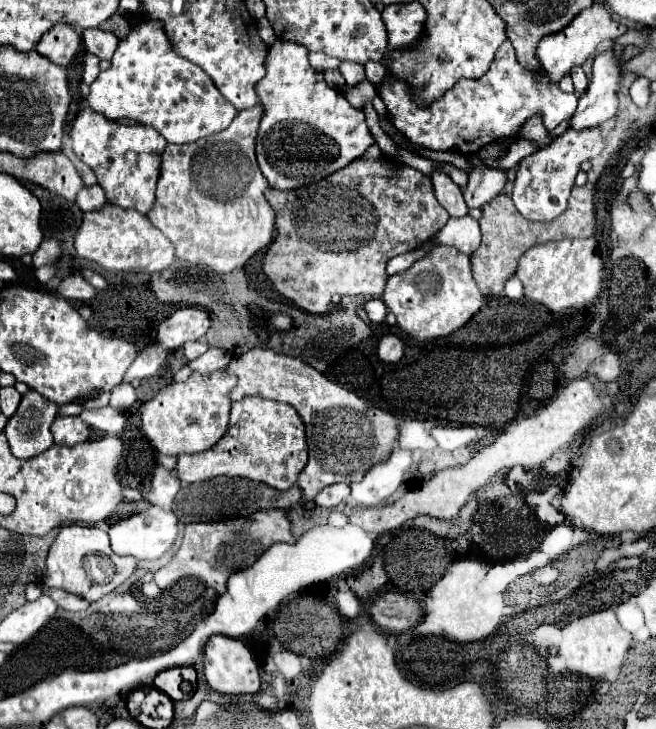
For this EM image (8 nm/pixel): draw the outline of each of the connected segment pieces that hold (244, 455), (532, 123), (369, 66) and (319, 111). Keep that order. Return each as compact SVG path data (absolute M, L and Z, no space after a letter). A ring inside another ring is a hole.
M244 397L232 405L230 413L230 427L236 427L236 433L232 435L230 431L212 447L202 453L182 453L176 463L176 475L184 483L196 483L196 481L206 481L216 475L226 475L226 477L246 477L252 481L262 481L266 485L272 485L276 489L290 489L296 485L298 473L306 467L308 463L308 449L306 449L306 433L304 433L304 423L298 415L298 411L288 405L288 403L278 403L262 397Z
M540 117L528 119L528 123L524 125L520 137L522 137L522 139L530 139L530 141L538 141L542 147L552 141L552 139L550 139L550 133L548 133L548 129L544 129Z
M376 61L364 63L364 69L366 69L366 77L368 77L374 85L378 85L378 83L382 81L382 77L386 75L386 69L384 69L380 63L376 63Z
M276 39L266 59L266 75L258 81L256 91L258 101L264 107L256 155L260 171L270 187L296 189L328 177L350 165L376 143L366 125L364 111L354 109L342 93L326 85L322 73L310 67L308 51L304 51L302 45Z

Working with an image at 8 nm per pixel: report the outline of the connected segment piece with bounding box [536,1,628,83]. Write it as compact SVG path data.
M594 1L592 7L584 9L584 13L578 13L574 19L572 19L572 25L566 25L560 33L552 33L548 37L542 37L540 39L540 45L536 49L536 55L542 63L542 67L548 71L548 75L552 77L554 83L558 83L562 79L562 75L570 73L570 69L574 65L582 65L594 51L596 51L596 45L604 39L618 39L620 35L624 35L628 31L626 25L614 21L608 13L608 9L600 3L600 1Z

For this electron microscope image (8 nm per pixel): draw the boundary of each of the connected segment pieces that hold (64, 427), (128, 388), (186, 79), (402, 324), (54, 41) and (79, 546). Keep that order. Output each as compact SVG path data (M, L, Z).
M56 417L52 435L56 445L78 445L88 439L90 427L80 417Z
M120 383L118 387L112 389L110 393L110 405L116 407L116 409L128 409L136 403L136 391L130 383Z
M144 21L120 41L112 67L90 85L86 103L108 119L134 119L154 127L168 143L194 143L226 129L236 117L236 107L226 101L212 79L198 65L178 57L156 21Z
M448 245L432 249L428 257L416 261L416 265L404 273L388 277L382 301L396 315L398 327L418 343L454 333L456 329L464 327L466 321L484 305L484 297L480 295L480 289L472 277L470 257Z
M54 25L36 45L36 51L60 67L68 67L80 47L80 35L70 25Z
M66 525L60 529L58 537L54 539L50 551L48 551L48 571L46 571L46 579L44 583L48 587L104 587L106 591L102 589L94 589L96 595L100 593L108 593L108 587L110 583L114 583L114 589L116 585L122 585L130 575L132 575L132 567L136 567L136 559L134 557L120 557L116 555L112 549L110 549L110 541L108 541L108 533L102 531L102 529L96 529L96 527L80 527L80 525Z

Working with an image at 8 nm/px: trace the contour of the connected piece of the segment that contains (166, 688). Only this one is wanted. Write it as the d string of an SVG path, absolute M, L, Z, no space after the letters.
M194 667L166 669L154 681L156 689L166 693L172 701L186 701L196 691L196 671Z

